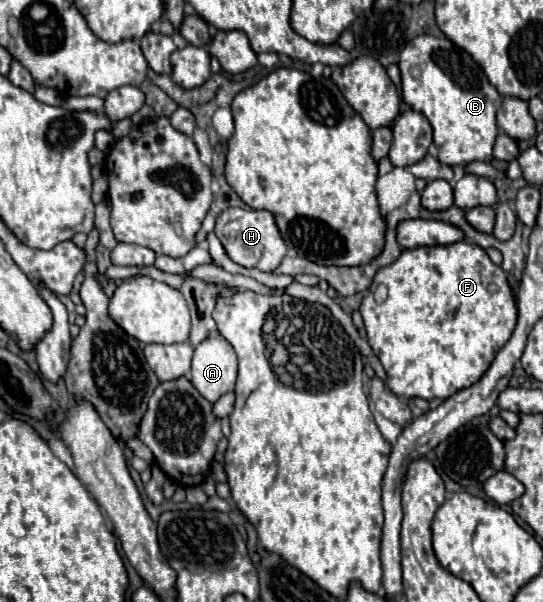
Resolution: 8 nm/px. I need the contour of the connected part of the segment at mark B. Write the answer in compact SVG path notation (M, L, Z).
M418 35L400 55L402 97L416 111L424 113L434 129L438 161L450 167L466 167L472 161L490 161L498 135L496 111L502 95L488 81L482 67L446 37Z

